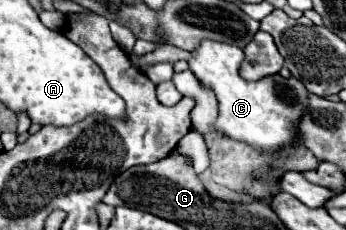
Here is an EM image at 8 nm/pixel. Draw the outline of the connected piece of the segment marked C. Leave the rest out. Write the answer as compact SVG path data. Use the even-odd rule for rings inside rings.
M206 39L200 41L200 45L192 51L192 57L188 59L190 71L196 73L196 79L202 85L210 87L218 99L218 117L214 121L214 129L266 151L278 151L292 143L298 143L300 139L296 137L296 123L302 111L308 107L306 87L294 77L284 79L280 75L264 77L256 83L244 81L238 75L242 61L244 53L240 47Z

